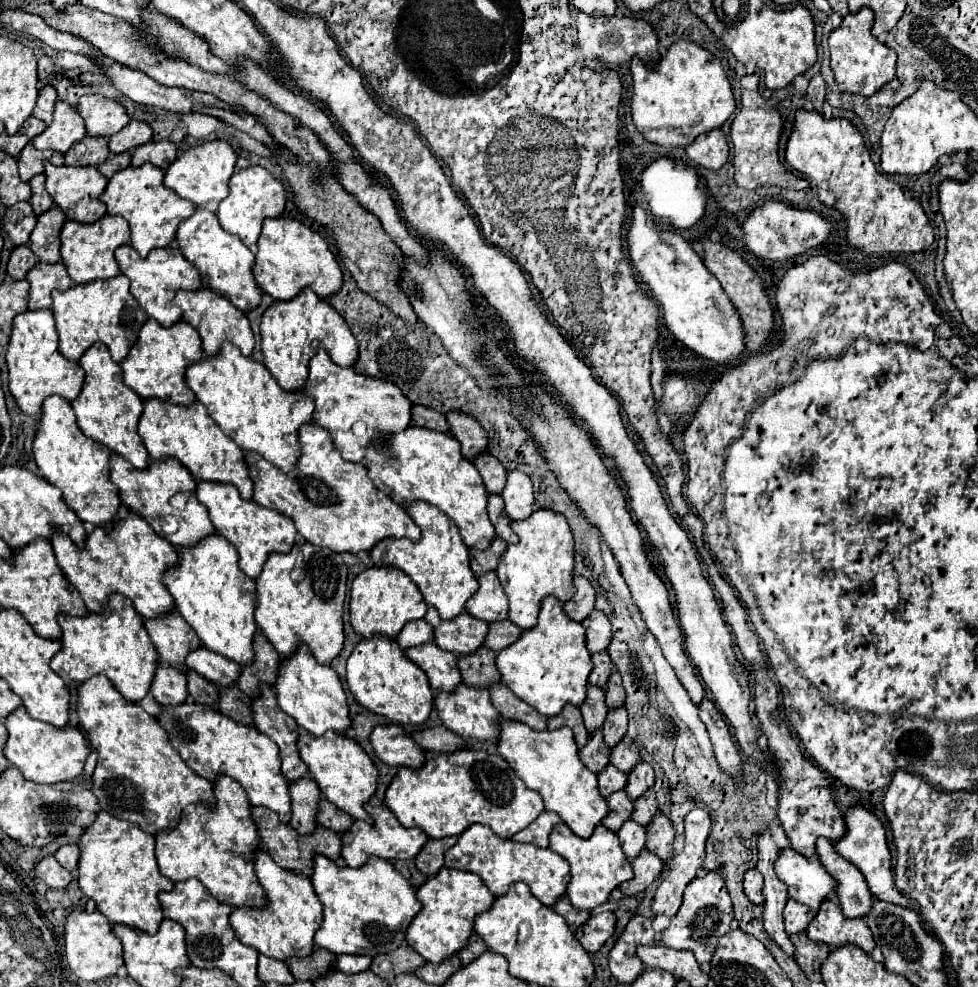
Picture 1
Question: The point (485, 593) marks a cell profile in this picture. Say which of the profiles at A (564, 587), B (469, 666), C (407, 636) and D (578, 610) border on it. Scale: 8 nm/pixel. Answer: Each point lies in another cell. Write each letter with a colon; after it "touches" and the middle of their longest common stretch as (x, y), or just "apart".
A: touches (503, 593)
B: apart
C: apart
D: apart

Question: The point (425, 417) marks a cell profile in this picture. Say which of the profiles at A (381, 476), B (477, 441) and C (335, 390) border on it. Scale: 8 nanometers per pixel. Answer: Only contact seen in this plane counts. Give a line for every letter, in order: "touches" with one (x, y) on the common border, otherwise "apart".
A: touches (430, 428)
B: touches (447, 423)
C: touches (410, 414)

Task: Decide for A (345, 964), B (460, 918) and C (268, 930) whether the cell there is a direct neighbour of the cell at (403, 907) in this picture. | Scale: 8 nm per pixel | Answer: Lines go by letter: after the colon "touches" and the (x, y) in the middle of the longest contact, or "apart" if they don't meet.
A: touches (354, 954)
B: touches (414, 915)
C: touches (322, 909)

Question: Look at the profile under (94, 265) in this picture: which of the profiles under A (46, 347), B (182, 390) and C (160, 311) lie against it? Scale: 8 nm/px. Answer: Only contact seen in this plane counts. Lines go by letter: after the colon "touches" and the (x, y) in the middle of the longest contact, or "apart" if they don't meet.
A: apart
B: apart
C: touches (115, 258)

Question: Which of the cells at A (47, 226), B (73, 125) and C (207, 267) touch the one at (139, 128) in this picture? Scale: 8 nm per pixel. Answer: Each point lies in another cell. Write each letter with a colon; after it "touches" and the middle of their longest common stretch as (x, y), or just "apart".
A: apart
B: apart
C: apart

